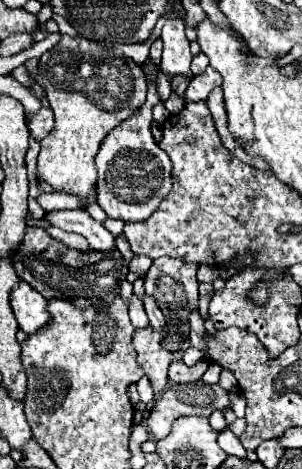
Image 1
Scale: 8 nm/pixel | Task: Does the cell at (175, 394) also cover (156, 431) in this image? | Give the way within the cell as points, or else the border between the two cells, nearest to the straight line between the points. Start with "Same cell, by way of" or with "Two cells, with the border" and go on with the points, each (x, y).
Same cell, by way of (164, 412)

